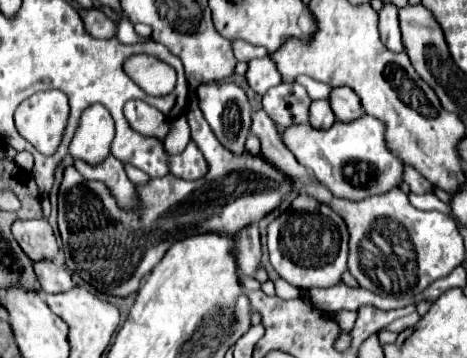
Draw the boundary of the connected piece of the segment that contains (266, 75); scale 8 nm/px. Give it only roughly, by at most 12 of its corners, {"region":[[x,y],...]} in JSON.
{"region":[[269,56],[251,60],[247,82],[257,94],[281,84]]}

